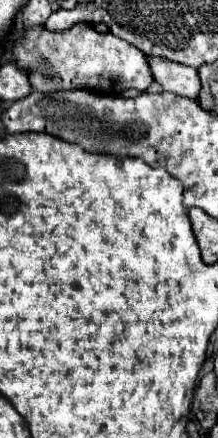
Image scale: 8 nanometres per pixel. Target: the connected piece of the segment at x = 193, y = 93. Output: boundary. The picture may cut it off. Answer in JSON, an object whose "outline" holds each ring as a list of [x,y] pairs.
{"outline":[[[150,57],[150,69],[152,69],[152,77],[156,83],[162,85],[164,91],[182,95],[182,97],[190,97],[190,99],[198,99],[200,97],[200,77],[198,71],[168,59],[160,59],[160,57]]]}

